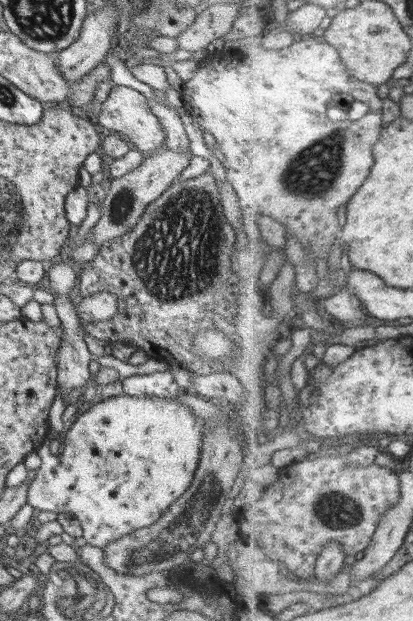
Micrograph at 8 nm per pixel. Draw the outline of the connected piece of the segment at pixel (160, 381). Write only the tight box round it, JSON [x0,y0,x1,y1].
[122,372,182,399]

